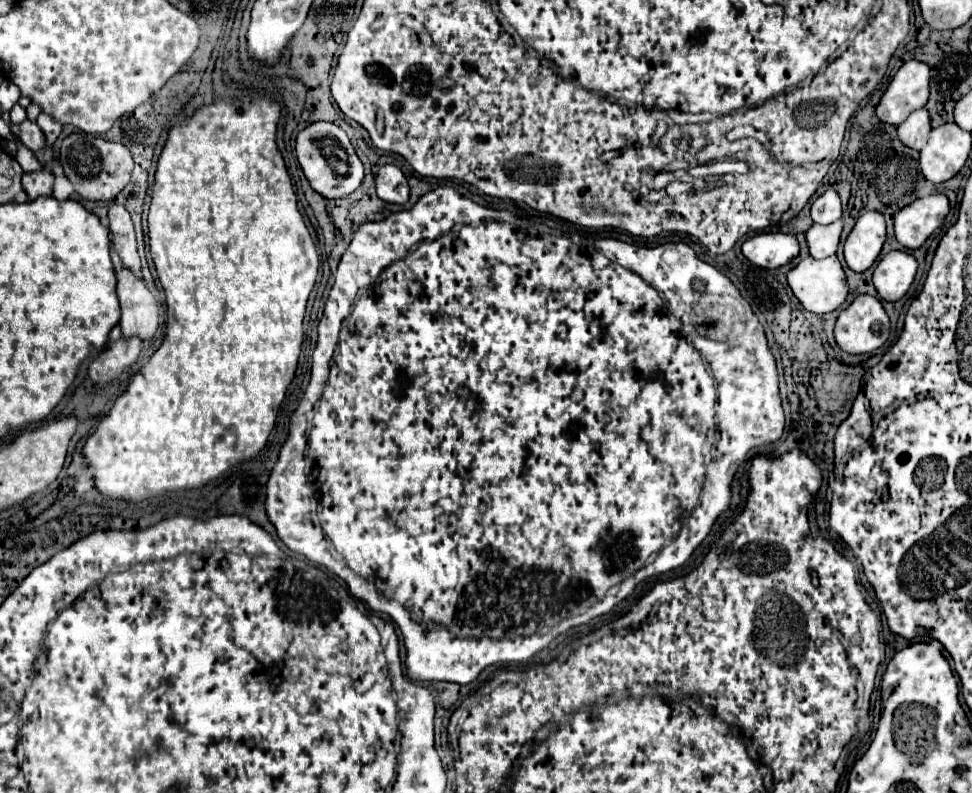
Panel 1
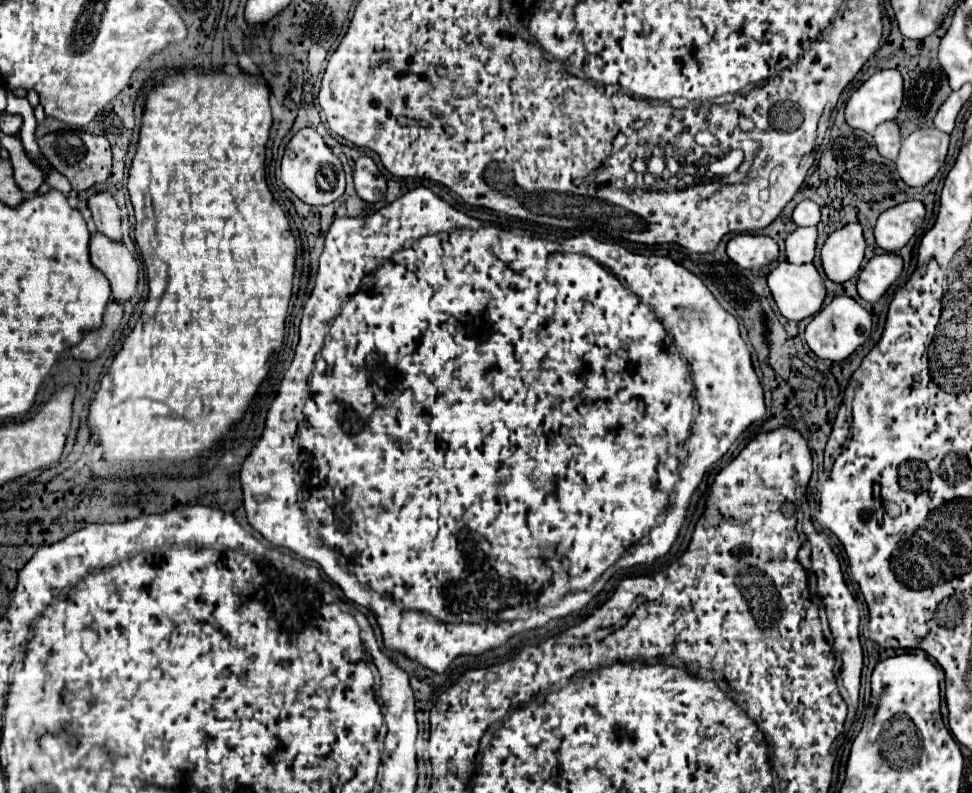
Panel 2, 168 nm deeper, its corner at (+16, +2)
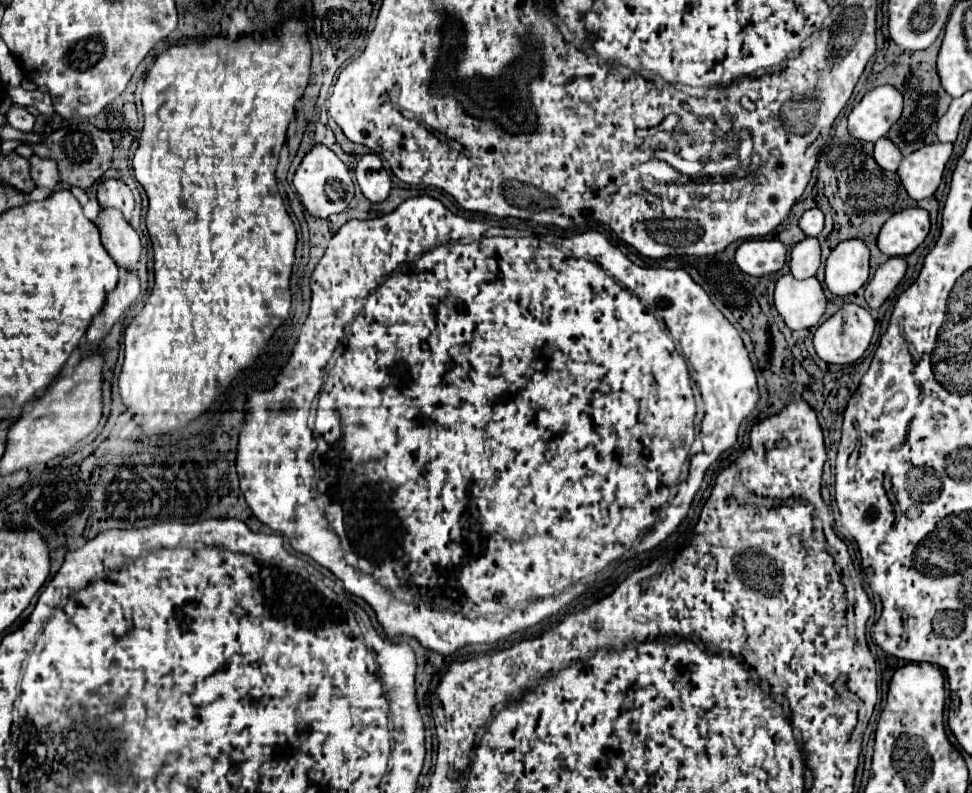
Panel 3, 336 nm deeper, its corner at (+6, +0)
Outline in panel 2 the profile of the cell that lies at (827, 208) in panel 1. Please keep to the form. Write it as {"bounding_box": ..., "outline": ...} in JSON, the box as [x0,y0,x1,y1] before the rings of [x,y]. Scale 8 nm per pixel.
{"bounding_box":[792,201,820,227],"outline":[[[800,201],[794,209],[794,215],[792,215],[794,223],[798,227],[810,227],[810,225],[818,225],[820,221],[820,207],[814,203],[814,201]]]}

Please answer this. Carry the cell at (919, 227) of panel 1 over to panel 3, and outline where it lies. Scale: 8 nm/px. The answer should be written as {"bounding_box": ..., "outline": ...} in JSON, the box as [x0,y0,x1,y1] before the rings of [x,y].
{"bounding_box":[878,207,930,257],"outline":[[[908,207],[894,213],[878,235],[878,247],[888,257],[910,255],[928,235],[930,215],[926,209]]]}

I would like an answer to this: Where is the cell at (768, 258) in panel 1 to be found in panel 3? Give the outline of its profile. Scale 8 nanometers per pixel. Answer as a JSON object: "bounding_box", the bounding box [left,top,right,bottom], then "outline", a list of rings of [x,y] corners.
{"bounding_box":[736,239,786,275],"outline":[[[750,239],[736,249],[736,263],[748,275],[768,275],[784,267],[786,247],[778,239]]]}

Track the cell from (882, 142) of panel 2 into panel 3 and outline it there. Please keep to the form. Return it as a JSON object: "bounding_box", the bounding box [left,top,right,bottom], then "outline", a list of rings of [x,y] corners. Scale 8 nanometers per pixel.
{"bounding_box":[874,137,902,171],"outline":[[[882,137],[874,143],[874,159],[876,163],[886,169],[886,171],[896,171],[900,161],[902,161],[902,153],[898,149],[898,145],[894,145],[894,141],[890,137]]]}

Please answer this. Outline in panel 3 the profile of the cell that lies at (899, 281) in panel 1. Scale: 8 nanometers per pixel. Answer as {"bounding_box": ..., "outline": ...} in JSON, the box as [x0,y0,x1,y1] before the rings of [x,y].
{"bounding_box":[866,257,908,309],"outline":[[[892,257],[876,269],[872,281],[866,285],[866,301],[872,309],[878,309],[892,295],[906,273],[906,267],[908,265],[902,257]]]}

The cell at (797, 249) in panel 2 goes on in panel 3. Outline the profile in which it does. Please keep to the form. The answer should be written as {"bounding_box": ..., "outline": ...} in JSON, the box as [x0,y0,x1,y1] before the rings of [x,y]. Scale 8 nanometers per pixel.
{"bounding_box":[790,237,820,279],"outline":[[[806,237],[798,241],[790,255],[790,273],[796,279],[808,279],[816,275],[820,267],[820,243],[816,237]]]}

